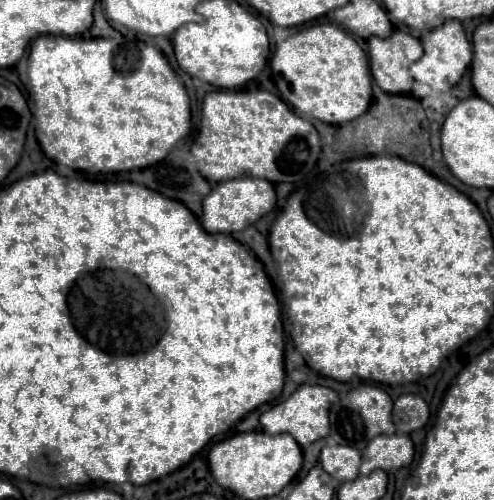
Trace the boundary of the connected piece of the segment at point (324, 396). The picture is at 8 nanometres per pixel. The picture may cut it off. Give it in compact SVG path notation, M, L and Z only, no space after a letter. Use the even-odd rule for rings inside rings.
M301 385L289 399L285 399L283 403L273 405L269 411L265 411L261 415L263 431L269 433L269 435L289 433L297 439L299 445L309 445L317 439L327 437L327 433L329 433L329 409L335 401L339 401L339 395L329 387Z

